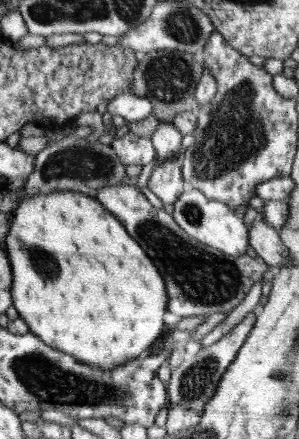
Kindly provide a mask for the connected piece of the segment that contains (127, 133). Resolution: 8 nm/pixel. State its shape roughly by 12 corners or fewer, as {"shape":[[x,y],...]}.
{"shape":[[122,128],[110,144],[121,163],[157,160],[152,140]]}

